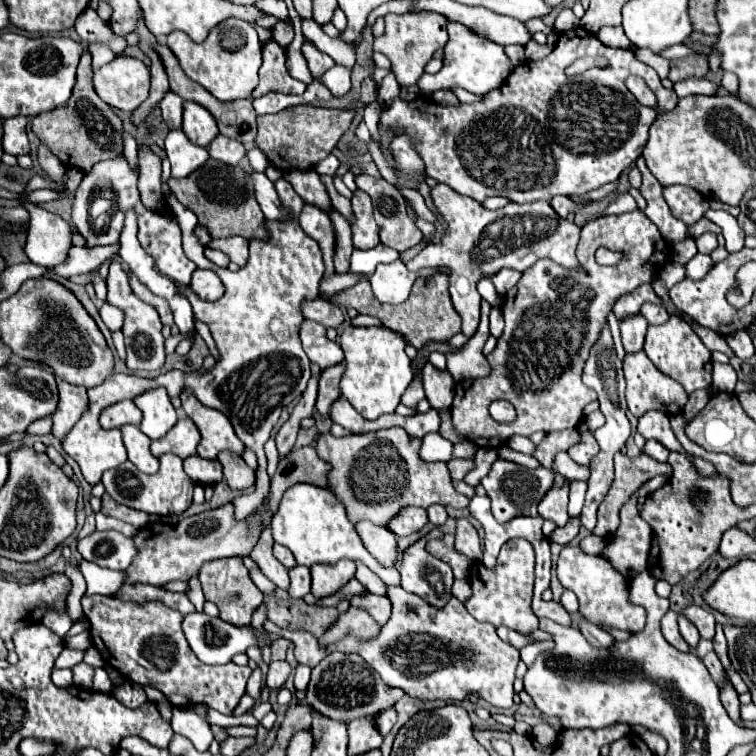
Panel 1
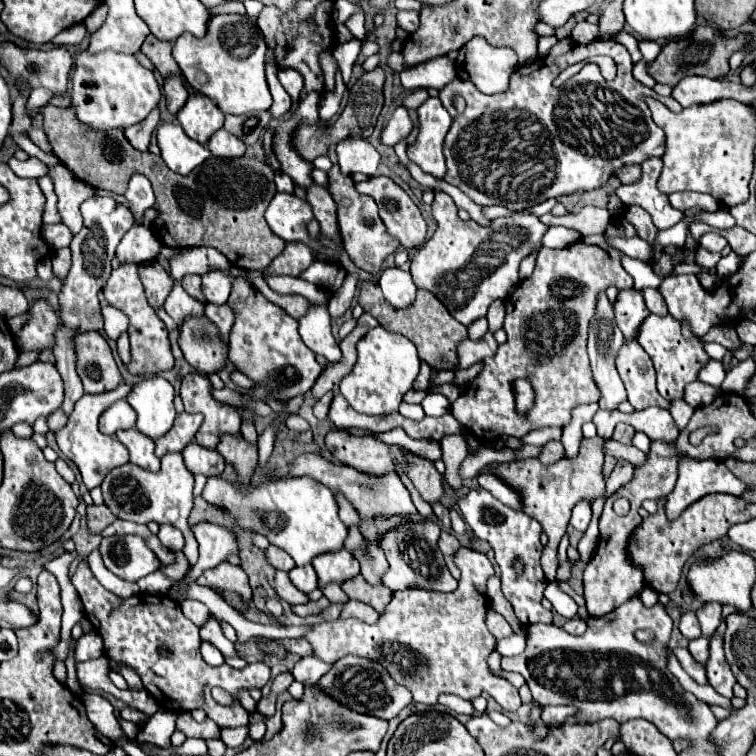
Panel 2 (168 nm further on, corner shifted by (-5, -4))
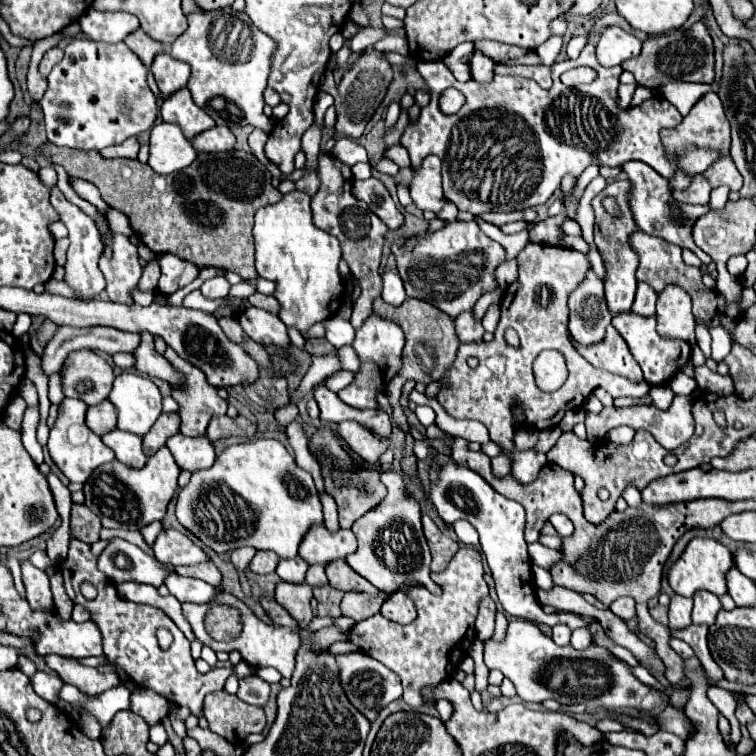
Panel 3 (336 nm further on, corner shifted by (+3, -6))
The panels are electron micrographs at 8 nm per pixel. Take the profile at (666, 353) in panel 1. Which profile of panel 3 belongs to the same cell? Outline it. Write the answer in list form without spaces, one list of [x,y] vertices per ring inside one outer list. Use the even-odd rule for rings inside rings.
[[[634,312],[614,314],[612,316],[612,326],[616,326],[616,330],[622,334],[622,338],[626,340],[626,344],[630,346],[630,352],[636,358],[636,362],[640,364],[640,368],[644,372],[644,380],[650,386],[666,384],[690,360],[690,344],[684,342],[684,340],[676,340],[676,338],[662,338],[656,332],[656,316],[644,318],[644,316],[638,316]]]

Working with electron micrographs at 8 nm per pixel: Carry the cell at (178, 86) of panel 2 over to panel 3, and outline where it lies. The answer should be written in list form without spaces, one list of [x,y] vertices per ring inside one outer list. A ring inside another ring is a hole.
[[[168,52],[156,54],[150,70],[156,78],[156,84],[162,92],[162,96],[170,96],[172,92],[184,88],[190,78],[190,66],[186,62],[172,58]]]

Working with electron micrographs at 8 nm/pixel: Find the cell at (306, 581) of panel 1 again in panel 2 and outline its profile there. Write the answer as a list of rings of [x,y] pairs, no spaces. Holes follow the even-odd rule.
[[[306,564],[304,568],[290,570],[290,580],[304,594],[310,594],[312,590],[318,588],[318,578],[316,578],[316,572],[314,572],[314,568],[310,564]]]

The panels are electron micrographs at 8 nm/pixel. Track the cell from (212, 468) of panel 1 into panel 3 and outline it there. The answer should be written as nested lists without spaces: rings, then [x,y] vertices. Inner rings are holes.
[[[174,434],[168,438],[166,446],[170,448],[176,464],[188,472],[208,468],[216,460],[214,446],[206,436],[188,438],[184,434]]]

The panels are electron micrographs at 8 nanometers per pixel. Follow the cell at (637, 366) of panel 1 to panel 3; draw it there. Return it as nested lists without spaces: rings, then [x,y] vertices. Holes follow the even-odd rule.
[[[608,326],[604,340],[596,342],[592,346],[580,346],[572,336],[570,336],[570,342],[578,350],[578,354],[584,356],[592,366],[608,370],[608,372],[624,376],[624,378],[630,378],[634,382],[644,380],[638,362],[634,360],[628,344],[624,342],[624,338],[618,334],[618,330],[614,326]]]

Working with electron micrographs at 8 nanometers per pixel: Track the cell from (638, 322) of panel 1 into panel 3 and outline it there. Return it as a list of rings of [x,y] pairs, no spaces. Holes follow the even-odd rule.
[[[612,180],[608,182],[608,186],[592,200],[592,208],[594,208],[594,242],[598,246],[598,252],[602,256],[604,268],[606,268],[606,278],[604,278],[604,286],[606,286],[606,302],[612,314],[620,314],[620,312],[628,312],[632,306],[632,298],[636,292],[636,268],[638,268],[638,254],[632,250],[630,246],[630,236],[634,232],[638,232],[638,226],[632,218],[630,212],[630,202],[628,202],[628,190],[630,184],[628,180]],[[606,196],[614,196],[618,200],[618,206],[622,210],[622,218],[612,218],[604,208],[602,208],[602,200]]]

